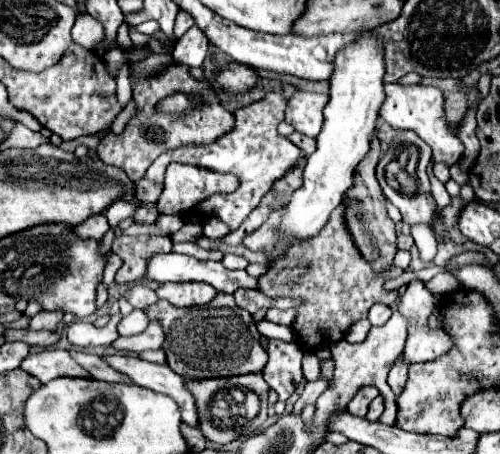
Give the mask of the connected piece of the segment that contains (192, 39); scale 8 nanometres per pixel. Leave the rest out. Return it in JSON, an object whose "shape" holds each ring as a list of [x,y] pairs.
{"shape":[[[192,26],[182,38],[178,38],[172,58],[178,64],[202,66],[206,54],[208,54],[208,38],[198,26]]]}

